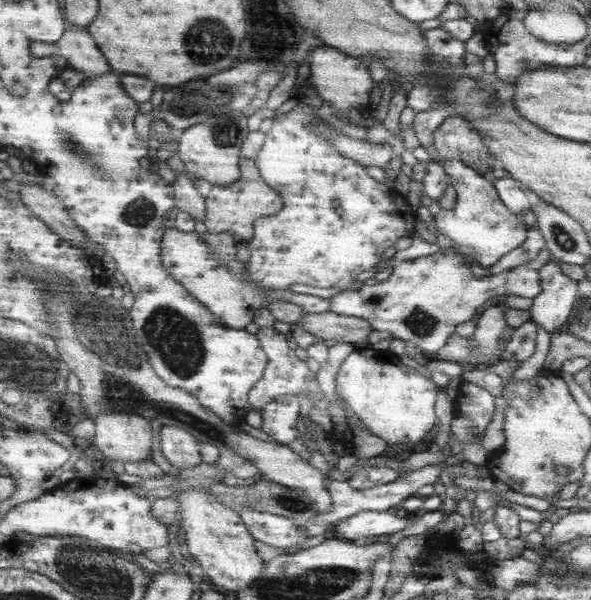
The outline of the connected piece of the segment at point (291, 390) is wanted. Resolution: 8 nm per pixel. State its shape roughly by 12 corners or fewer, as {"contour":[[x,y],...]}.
{"contour":[[262,328],[270,364],[250,392],[262,412],[282,396],[304,396],[330,418],[318,372],[290,348],[290,334]]}

